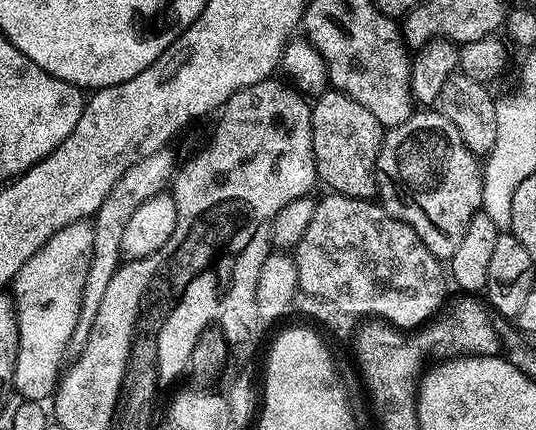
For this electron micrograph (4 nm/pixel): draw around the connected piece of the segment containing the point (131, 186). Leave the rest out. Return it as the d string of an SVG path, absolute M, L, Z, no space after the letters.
M172 150L156 151L151 157L143 157L123 175L119 181L115 181L115 189L107 193L103 205L99 205L96 215L91 220L93 229L93 244L91 245L91 266L87 268L87 281L83 281L83 293L79 305L79 319L75 321L75 329L71 332L71 339L67 341L66 356L76 357L87 345L87 337L91 337L91 325L95 325L95 313L99 313L99 304L107 290L107 284L111 277L115 277L117 268L123 262L121 246L123 245L123 233L135 209L143 205L151 197L162 194L170 186L175 174L173 167Z

